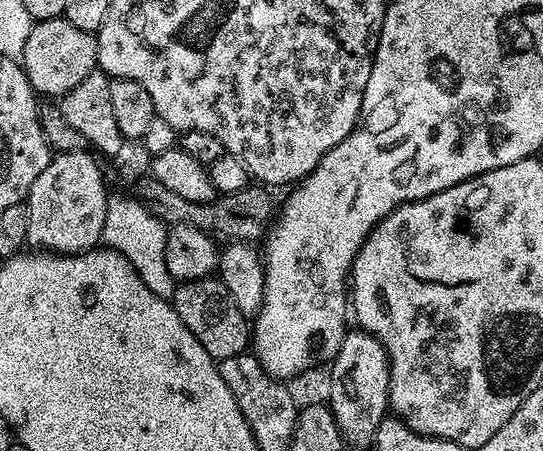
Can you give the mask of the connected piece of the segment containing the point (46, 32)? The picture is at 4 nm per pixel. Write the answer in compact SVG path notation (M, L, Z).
M64 16L42 18L34 21L31 36L27 36L27 44L23 44L19 61L38 95L63 96L71 92L79 80L87 80L87 76L98 69L97 39L94 35L83 32L83 28L68 22Z

